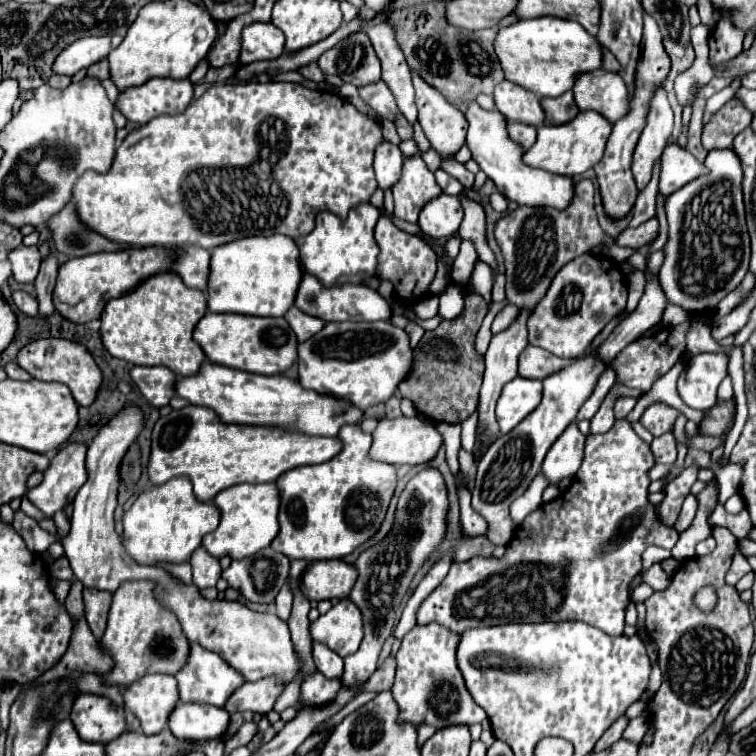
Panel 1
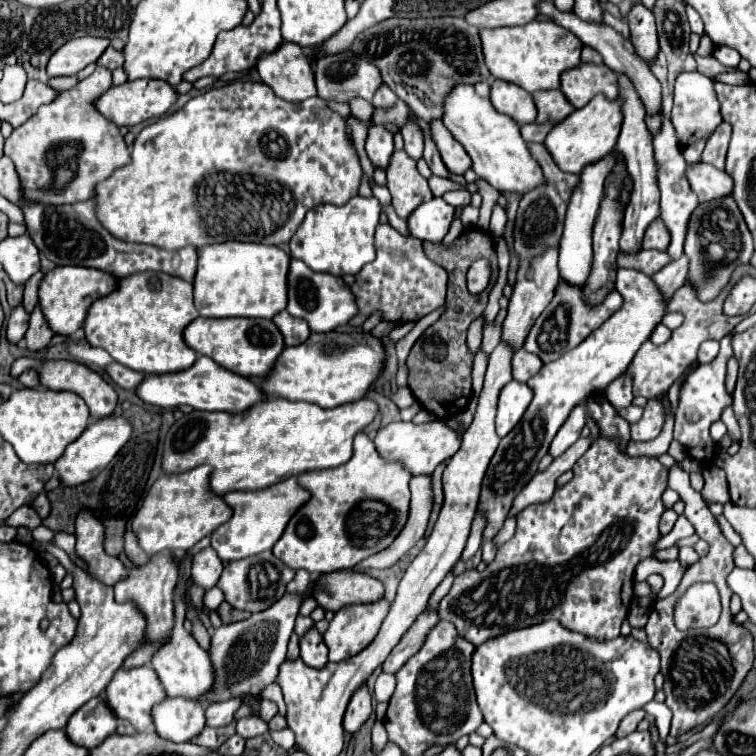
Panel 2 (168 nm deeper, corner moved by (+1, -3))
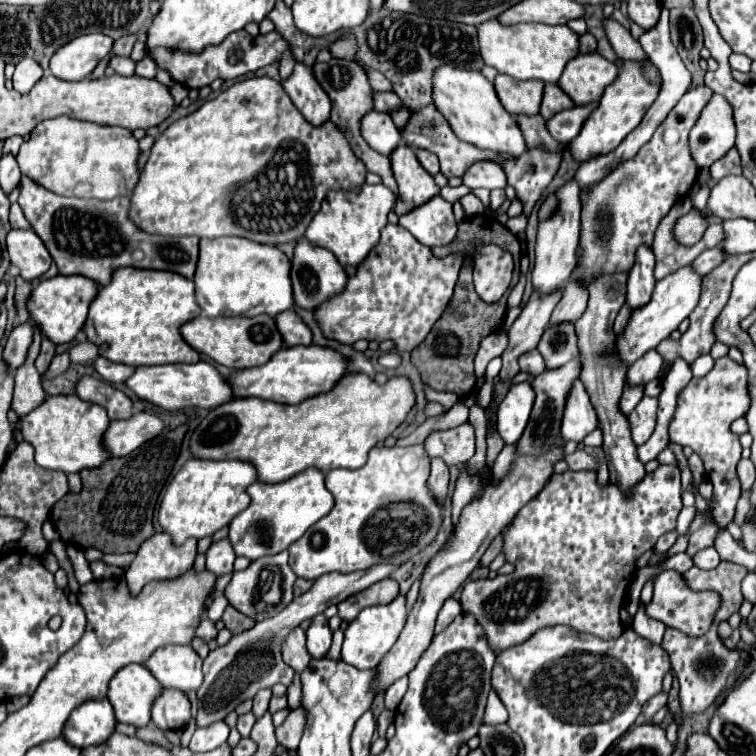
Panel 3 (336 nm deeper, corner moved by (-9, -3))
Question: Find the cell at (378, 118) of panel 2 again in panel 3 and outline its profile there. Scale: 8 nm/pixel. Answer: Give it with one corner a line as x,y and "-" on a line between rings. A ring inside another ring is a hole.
375,92
375,110
377,112
395,112
401,108
407,108
403,104
403,100
399,100
399,96
395,96
395,92

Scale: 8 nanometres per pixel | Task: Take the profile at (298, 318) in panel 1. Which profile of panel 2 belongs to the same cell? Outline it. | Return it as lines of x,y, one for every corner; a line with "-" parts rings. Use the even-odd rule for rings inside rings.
287,310
279,312
273,322
277,324
277,328
281,330
283,338
285,338
285,346
297,346
301,342
305,342
311,334
309,326
305,324
305,320
297,320
297,318
291,318

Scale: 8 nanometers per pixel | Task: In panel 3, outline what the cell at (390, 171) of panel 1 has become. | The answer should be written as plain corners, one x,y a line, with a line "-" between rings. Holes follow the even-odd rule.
371,110
361,122
361,136
365,142
379,154
391,156
391,152
399,146
399,130
393,124
391,114

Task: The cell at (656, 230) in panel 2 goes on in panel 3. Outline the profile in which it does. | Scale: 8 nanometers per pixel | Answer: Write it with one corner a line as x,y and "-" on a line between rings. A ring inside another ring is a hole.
691,210
689,214
681,216
677,222
675,222
675,240
679,240
679,244
683,246
693,246
705,232
707,224
705,220
701,218
699,212

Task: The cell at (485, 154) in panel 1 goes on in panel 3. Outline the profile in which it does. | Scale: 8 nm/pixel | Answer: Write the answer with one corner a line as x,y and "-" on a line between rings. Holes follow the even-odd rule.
453,66
437,68
433,76
433,100
439,112
443,112
443,116
451,124
455,136
459,136
459,140
469,142
475,148
491,150
497,154
509,154
513,158
521,156
527,150
523,132
519,132
515,116
511,116
503,108
503,104
499,104
493,84
487,82
481,72
459,70

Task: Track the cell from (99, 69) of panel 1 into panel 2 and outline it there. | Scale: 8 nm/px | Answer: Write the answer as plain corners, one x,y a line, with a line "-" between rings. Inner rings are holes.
109,46
103,54
101,54
101,58
97,60
97,64
105,64
109,70
115,70
115,68
119,68
119,66
123,66
123,52
119,52
119,50
115,50
113,46

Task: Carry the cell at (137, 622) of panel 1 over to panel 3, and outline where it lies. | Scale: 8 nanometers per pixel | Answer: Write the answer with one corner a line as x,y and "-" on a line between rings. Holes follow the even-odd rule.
159,532
137,552
137,558
125,572
125,580
129,592
135,596
147,582
153,580
175,580
183,576
183,572
193,568
193,560
197,556
197,540
187,540
181,546
171,544
171,536

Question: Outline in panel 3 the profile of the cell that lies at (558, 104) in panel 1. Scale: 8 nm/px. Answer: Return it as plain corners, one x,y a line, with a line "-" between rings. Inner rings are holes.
547,84
545,86
545,92
543,92
543,102
541,102
541,116
547,120
551,118
553,114
561,112
561,110
567,110
567,108
573,108
573,100
555,84

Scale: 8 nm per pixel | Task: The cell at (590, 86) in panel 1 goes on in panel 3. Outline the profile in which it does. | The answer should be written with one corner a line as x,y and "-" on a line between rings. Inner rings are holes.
597,52
579,54
571,60
571,64
567,64
559,78
559,86
577,106
583,106
599,102
605,86
609,86
617,76
617,66

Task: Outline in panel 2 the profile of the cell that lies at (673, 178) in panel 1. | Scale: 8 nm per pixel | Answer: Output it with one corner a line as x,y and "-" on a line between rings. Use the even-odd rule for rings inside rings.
711,164
687,166
687,178
693,192
699,196
699,202
711,202
733,194
733,178

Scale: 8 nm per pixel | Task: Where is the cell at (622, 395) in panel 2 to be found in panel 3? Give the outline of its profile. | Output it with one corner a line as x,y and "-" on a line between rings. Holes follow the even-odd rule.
649,350
633,366
629,366
627,384
629,386
643,386
643,384
651,382
653,378
659,376
661,366
663,366
663,358
655,350

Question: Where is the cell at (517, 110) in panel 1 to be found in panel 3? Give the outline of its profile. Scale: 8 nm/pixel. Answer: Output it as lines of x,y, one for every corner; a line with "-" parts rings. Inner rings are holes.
499,74
495,78
497,96
499,96
501,104
505,106
505,110
511,112
513,116
519,116
519,114
535,116
535,114
539,114
543,86
545,84
541,84
539,80
519,82
519,80
515,80
511,76
503,76
503,74

